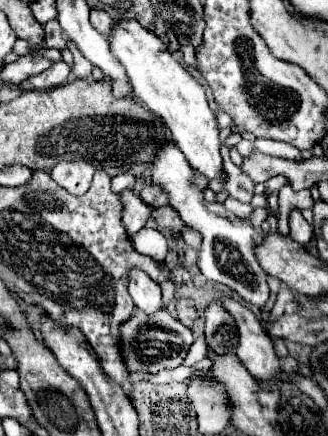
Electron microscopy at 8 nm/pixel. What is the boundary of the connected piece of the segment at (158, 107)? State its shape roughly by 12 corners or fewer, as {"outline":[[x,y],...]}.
{"outline":[[137,21],[109,43],[189,165],[225,183],[205,89]]}

